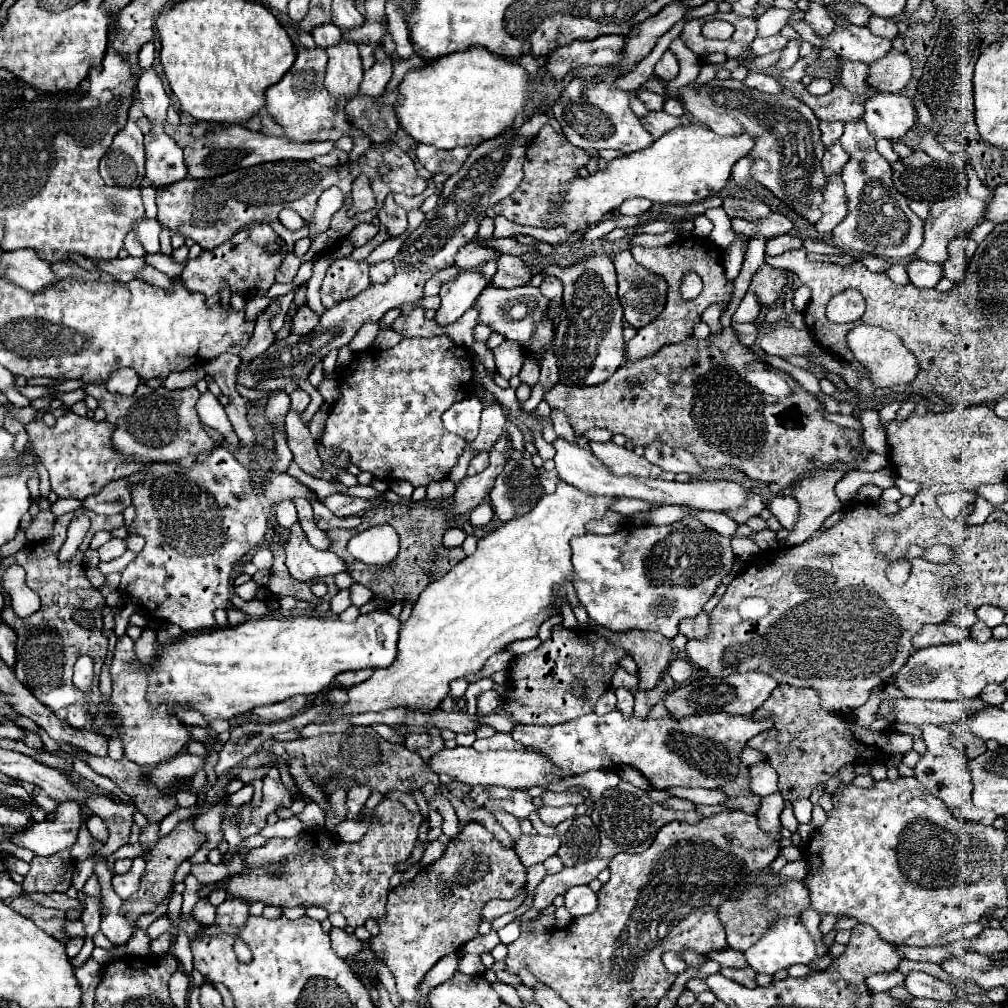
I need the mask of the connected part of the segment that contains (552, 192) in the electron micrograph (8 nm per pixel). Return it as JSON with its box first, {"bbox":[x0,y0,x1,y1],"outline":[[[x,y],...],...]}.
{"bbox":[493,126,589,226],"outline":[[[543,126],[537,134],[537,142],[529,146],[529,156],[525,162],[525,178],[519,184],[519,188],[499,204],[493,206],[495,214],[505,216],[507,220],[523,226],[539,226],[541,218],[547,216],[547,208],[551,208],[551,200],[559,196],[563,184],[567,180],[573,180],[577,176],[577,170],[589,162],[589,154],[565,140],[565,136],[559,136],[551,126]]]}

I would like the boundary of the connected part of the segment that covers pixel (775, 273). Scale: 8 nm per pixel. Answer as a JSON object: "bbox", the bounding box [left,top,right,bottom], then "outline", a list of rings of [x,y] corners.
{"bbox":[749,266,789,308],"outline":[[[763,266],[753,274],[749,290],[757,296],[757,302],[761,306],[771,308],[781,300],[783,292],[787,288],[787,282],[789,282],[789,278],[787,278],[785,270],[775,270],[771,266]]]}

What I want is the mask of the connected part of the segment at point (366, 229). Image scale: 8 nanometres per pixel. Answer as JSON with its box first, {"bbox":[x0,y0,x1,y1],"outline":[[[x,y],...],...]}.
{"bbox":[347,222,379,246],"outline":[[[365,222],[365,224],[359,224],[357,228],[353,228],[353,232],[351,232],[351,236],[347,236],[347,240],[351,240],[355,246],[363,246],[363,244],[367,244],[377,232],[379,232],[379,228],[377,228],[375,224]]]}

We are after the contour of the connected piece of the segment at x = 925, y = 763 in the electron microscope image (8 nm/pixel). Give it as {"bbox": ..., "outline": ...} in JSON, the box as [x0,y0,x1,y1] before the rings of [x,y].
{"bbox":[915,724,997,824],"outline":[[[927,724],[927,726],[919,726],[923,730],[923,740],[927,744],[927,752],[919,758],[917,766],[915,766],[915,778],[939,800],[943,800],[949,810],[953,812],[953,816],[959,822],[981,822],[981,824],[993,824],[993,820],[997,818],[995,812],[981,812],[979,808],[973,806],[971,802],[971,772],[969,772],[969,758],[965,752],[959,752],[953,744],[951,744],[951,732],[943,730],[935,724]]]}

